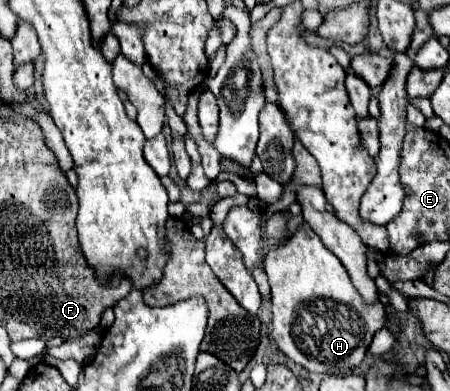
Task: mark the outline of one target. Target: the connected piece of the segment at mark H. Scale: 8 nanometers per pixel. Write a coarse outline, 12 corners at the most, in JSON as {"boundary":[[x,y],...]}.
{"boundary":[[302,223],[268,251],[272,337],[292,361],[358,367],[384,305]]}

